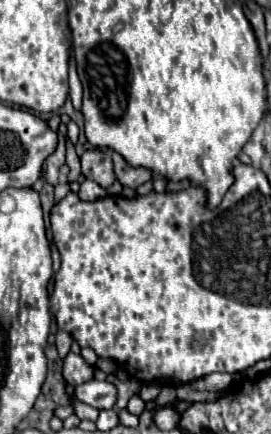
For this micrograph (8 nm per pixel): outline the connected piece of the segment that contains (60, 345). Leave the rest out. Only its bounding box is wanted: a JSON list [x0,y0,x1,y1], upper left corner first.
[56,331,72,357]

